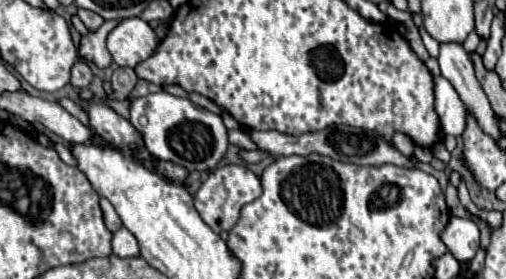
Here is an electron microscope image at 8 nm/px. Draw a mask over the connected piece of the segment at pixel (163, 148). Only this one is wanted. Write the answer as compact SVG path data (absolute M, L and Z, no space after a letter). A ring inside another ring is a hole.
M164 90L136 98L130 106L130 122L144 134L146 148L160 160L174 162L188 172L212 170L228 148L228 130L222 118L188 98L178 98Z

